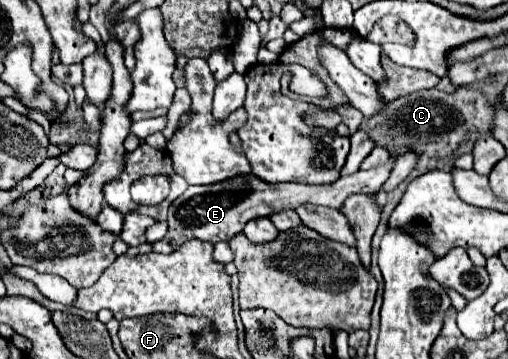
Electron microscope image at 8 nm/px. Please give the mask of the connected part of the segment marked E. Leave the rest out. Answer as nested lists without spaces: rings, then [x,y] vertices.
[[[390,164],[372,168],[372,170],[358,170],[354,176],[342,176],[332,184],[322,184],[322,186],[306,186],[298,182],[282,182],[282,184],[268,184],[254,176],[252,172],[248,174],[238,174],[228,180],[222,180],[218,184],[206,184],[206,186],[188,186],[188,190],[178,196],[170,208],[168,208],[168,232],[162,240],[150,244],[152,252],[162,252],[170,254],[176,248],[180,248],[186,240],[198,238],[210,244],[216,242],[226,242],[230,236],[242,232],[244,224],[252,218],[258,216],[270,216],[270,212],[278,212],[282,208],[298,208],[300,204],[316,204],[316,206],[330,206],[330,208],[340,208],[344,200],[352,194],[364,192],[372,194],[376,192],[388,178],[392,168]]]

